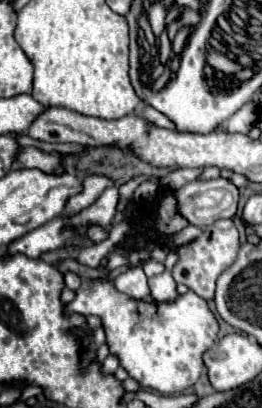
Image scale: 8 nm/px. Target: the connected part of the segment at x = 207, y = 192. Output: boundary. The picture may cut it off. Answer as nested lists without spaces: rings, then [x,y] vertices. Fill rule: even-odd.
[[[226,178],[194,180],[172,192],[176,196],[176,208],[188,224],[198,228],[216,222],[218,218],[234,218],[238,206],[238,188]],[[198,210],[204,210],[206,218],[198,220]]]

